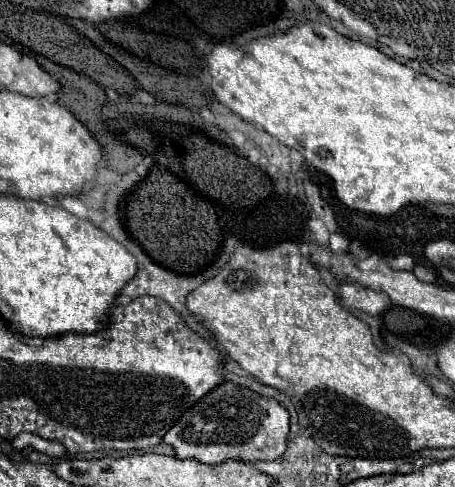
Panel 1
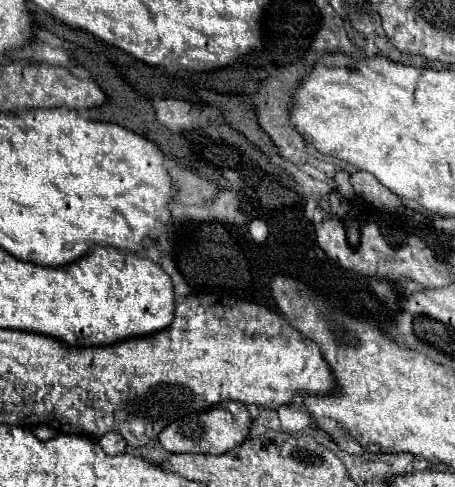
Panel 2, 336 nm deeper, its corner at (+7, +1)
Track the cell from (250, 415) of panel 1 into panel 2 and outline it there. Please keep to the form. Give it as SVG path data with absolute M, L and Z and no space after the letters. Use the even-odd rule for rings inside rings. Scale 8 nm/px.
M228 400L210 410L194 412L186 420L176 420L176 422L168 424L158 434L158 442L162 448L166 448L168 452L174 452L174 454L178 454L178 452L224 454L224 452L232 450L234 446L240 446L240 442L244 442L244 438L250 432L250 424L252 424L252 418L250 418L246 406Z

